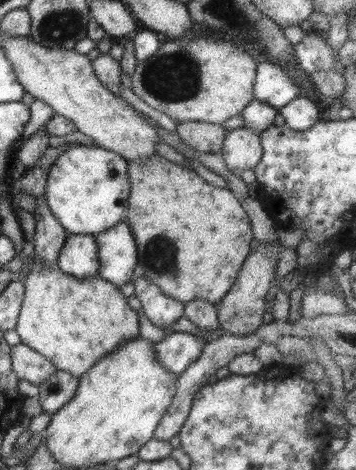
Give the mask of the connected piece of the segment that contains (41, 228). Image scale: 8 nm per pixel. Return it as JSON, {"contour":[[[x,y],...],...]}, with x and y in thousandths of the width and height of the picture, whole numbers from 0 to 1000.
{"contour":[[[124,413],[104,417],[104,438],[93,460],[98,464],[96,543],[110,545],[115,566],[143,570],[163,566],[166,536],[188,511],[188,489],[138,447]]]}

